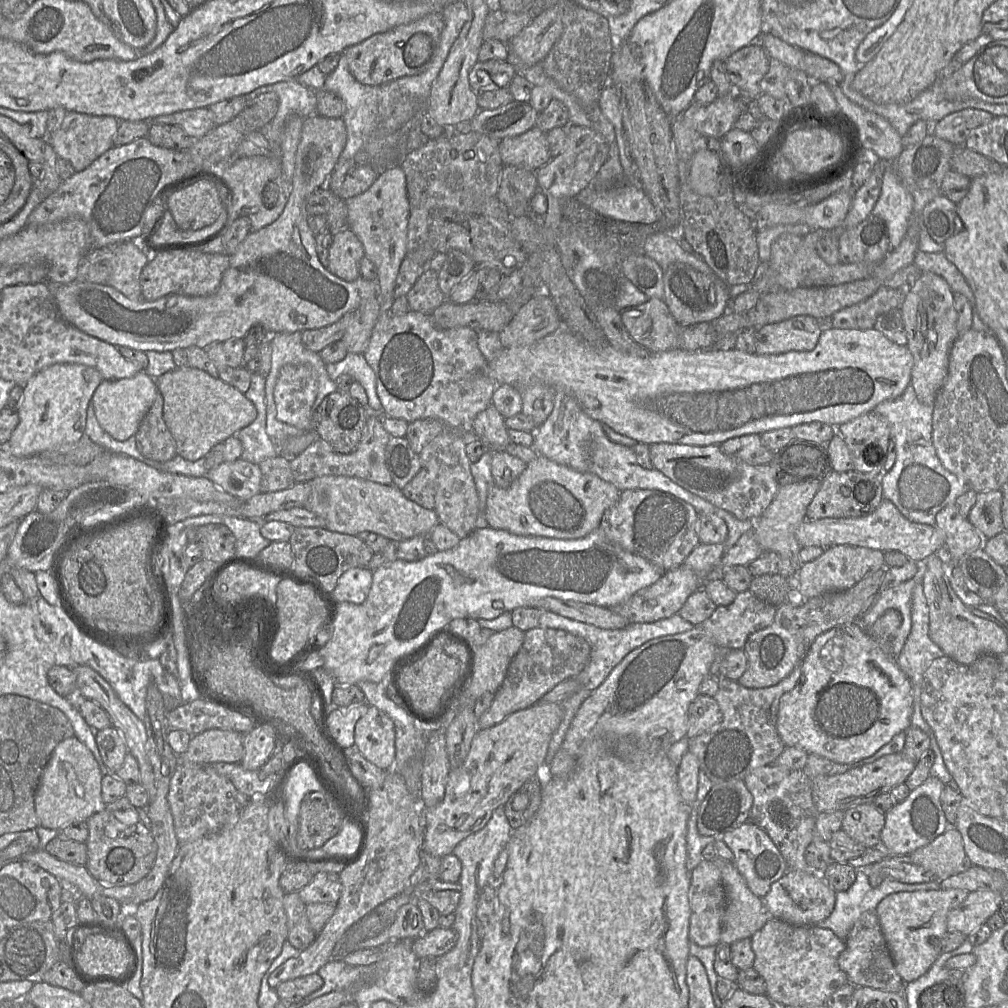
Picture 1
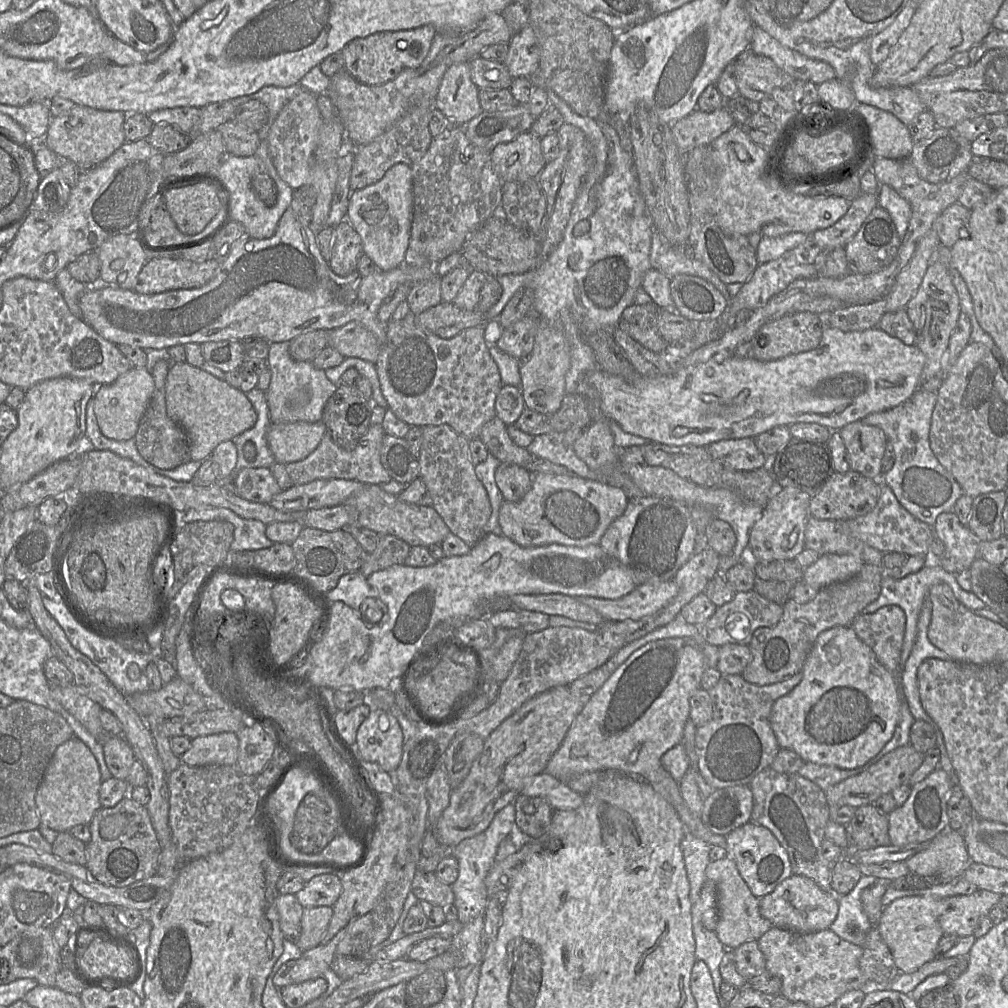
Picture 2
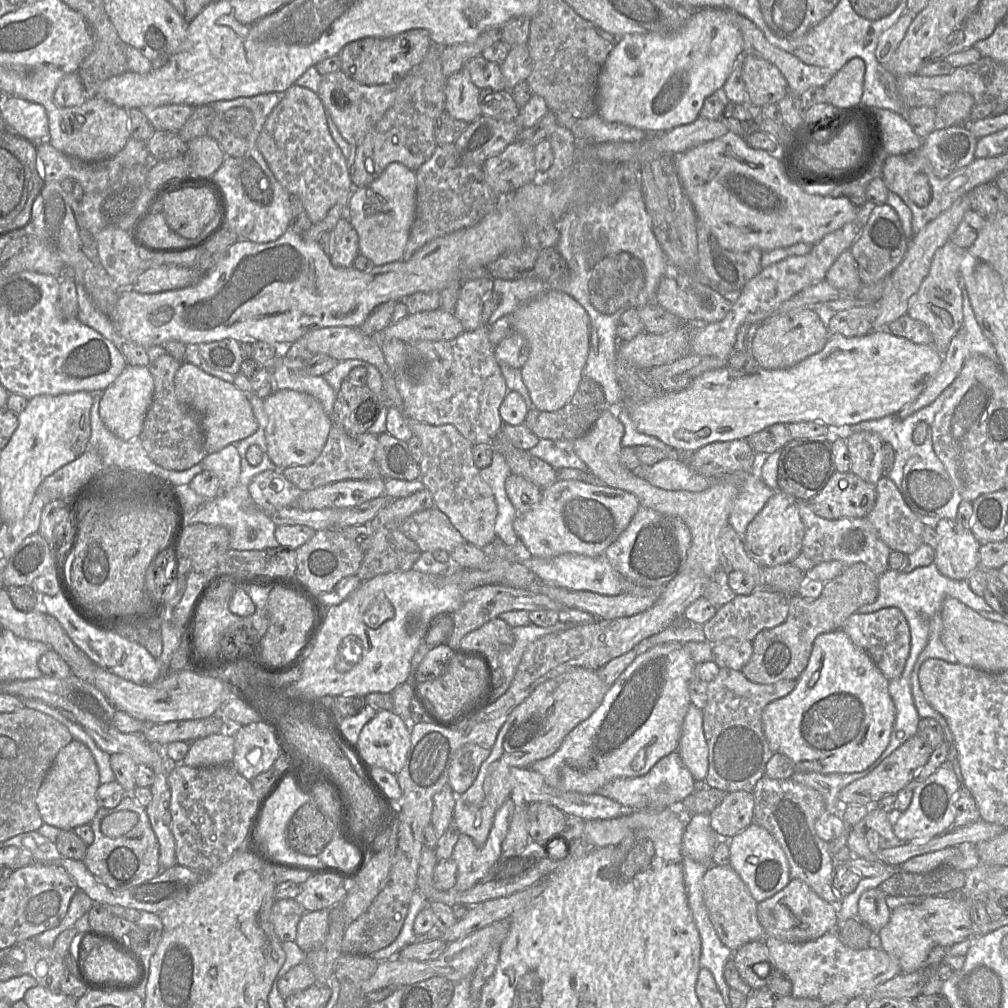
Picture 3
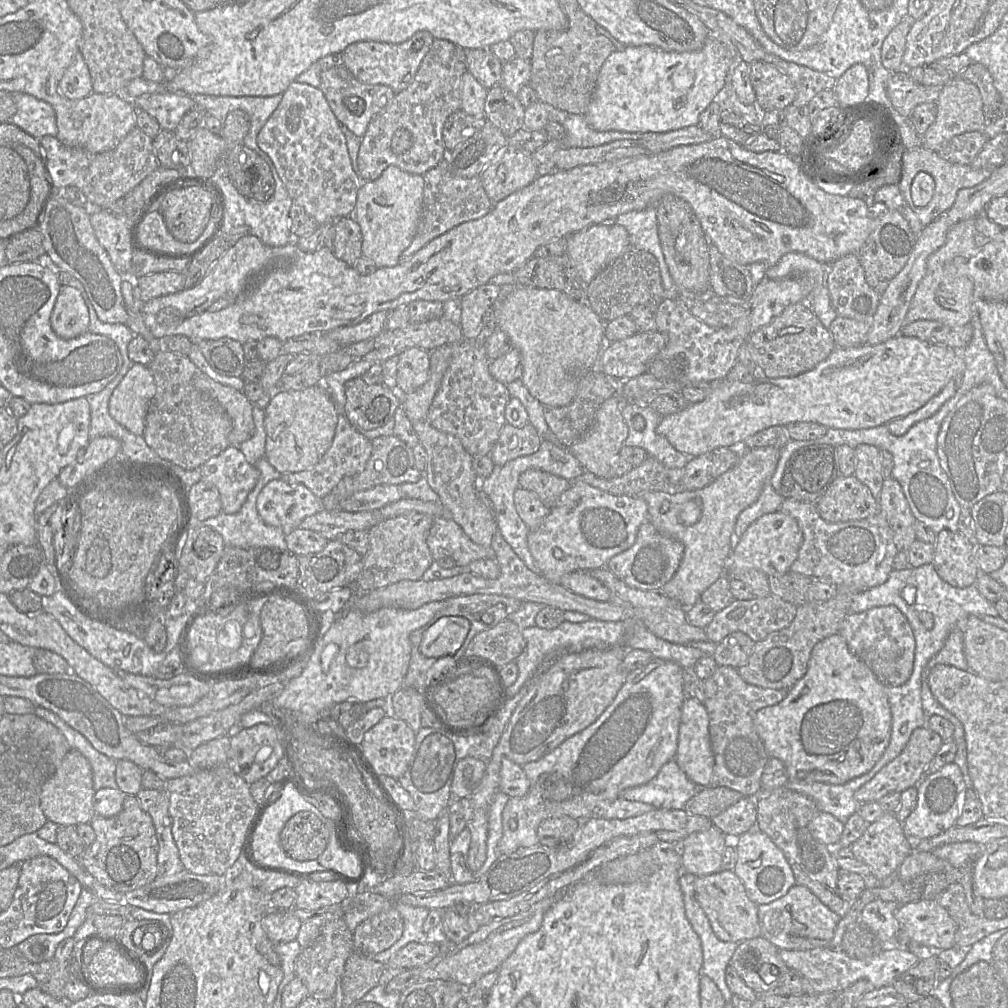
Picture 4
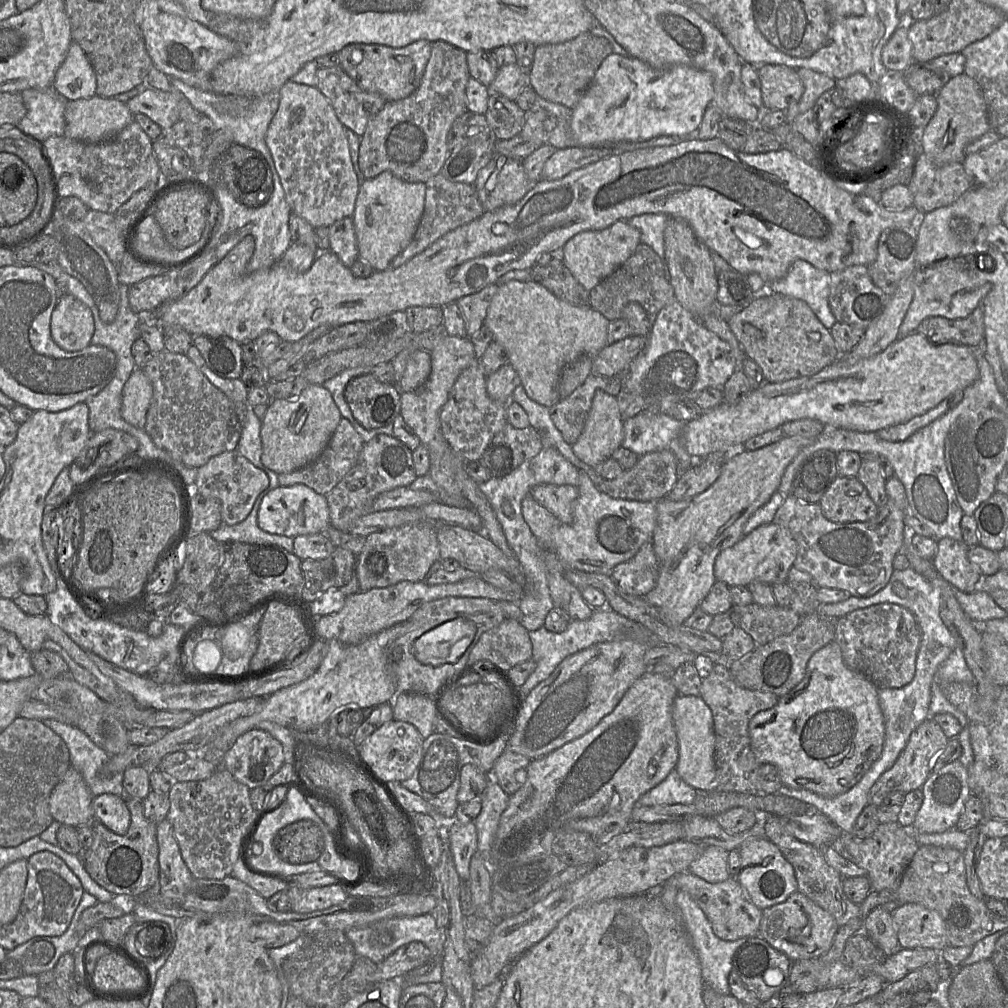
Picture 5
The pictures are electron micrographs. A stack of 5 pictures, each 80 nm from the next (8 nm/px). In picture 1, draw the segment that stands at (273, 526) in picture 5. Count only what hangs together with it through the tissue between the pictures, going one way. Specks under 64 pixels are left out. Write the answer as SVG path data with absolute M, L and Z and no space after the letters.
M241 458L233 462L223 461L218 467L208 470L205 476L240 500L248 500L261 493L262 473L259 465Z

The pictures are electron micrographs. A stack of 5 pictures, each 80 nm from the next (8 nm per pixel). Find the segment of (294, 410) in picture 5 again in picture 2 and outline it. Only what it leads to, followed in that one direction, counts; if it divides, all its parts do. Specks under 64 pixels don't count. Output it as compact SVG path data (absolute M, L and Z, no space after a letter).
M322 421L271 423L267 441L275 461L286 465L308 457L319 446L326 432Z

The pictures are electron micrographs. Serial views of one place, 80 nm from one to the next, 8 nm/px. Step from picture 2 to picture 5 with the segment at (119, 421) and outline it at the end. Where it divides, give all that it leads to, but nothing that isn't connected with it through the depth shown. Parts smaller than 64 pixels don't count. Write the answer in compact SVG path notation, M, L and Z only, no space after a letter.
M136 367L122 391L121 416L130 425L144 429L153 397L153 386L142 368Z

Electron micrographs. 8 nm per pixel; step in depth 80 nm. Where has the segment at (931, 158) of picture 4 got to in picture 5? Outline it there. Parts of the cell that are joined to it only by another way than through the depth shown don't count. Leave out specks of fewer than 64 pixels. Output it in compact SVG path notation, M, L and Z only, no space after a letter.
M922 153L916 160L908 187L914 196L913 205L926 214L955 202L964 192L974 187L974 182L966 173L963 162L938 165Z

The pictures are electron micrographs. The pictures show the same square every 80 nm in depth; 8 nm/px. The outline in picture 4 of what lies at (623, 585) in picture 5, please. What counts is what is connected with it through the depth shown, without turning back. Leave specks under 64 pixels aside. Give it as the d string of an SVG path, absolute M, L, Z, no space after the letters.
M650 521L643 523L634 544L612 557L606 568L627 585L644 591L660 592L676 573L684 552L683 545L659 533Z

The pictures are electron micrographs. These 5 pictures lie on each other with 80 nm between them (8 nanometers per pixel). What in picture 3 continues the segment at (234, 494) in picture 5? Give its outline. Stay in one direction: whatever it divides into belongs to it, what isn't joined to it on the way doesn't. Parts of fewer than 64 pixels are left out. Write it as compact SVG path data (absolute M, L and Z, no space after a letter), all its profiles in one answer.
M235 444L208 454L202 461L203 470L212 472L219 481L218 495L227 493L239 483L241 458Z

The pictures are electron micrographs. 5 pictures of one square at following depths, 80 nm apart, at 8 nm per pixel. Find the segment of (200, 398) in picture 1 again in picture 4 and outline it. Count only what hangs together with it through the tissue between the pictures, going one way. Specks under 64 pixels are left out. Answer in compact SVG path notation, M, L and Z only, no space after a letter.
M201 371L194 375L193 385L203 394L219 402L230 416L233 425L229 434L230 446L238 448L255 434L253 403L243 392L220 384Z

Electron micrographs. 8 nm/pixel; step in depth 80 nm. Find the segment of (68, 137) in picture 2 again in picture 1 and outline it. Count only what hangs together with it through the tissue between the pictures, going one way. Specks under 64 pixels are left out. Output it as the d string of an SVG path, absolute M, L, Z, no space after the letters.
M68 112L60 128L49 137L49 144L58 157L68 160L76 172L90 166L97 158L114 147L114 136L120 121L113 116L94 116Z

